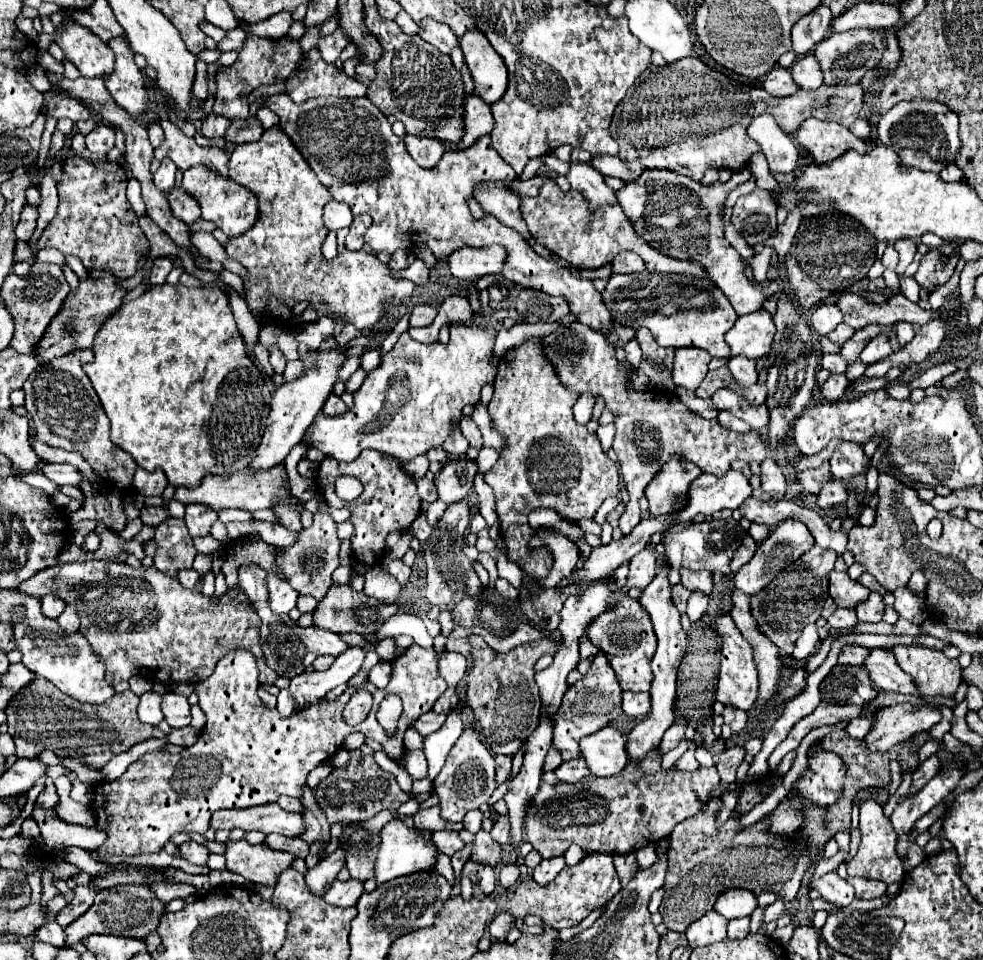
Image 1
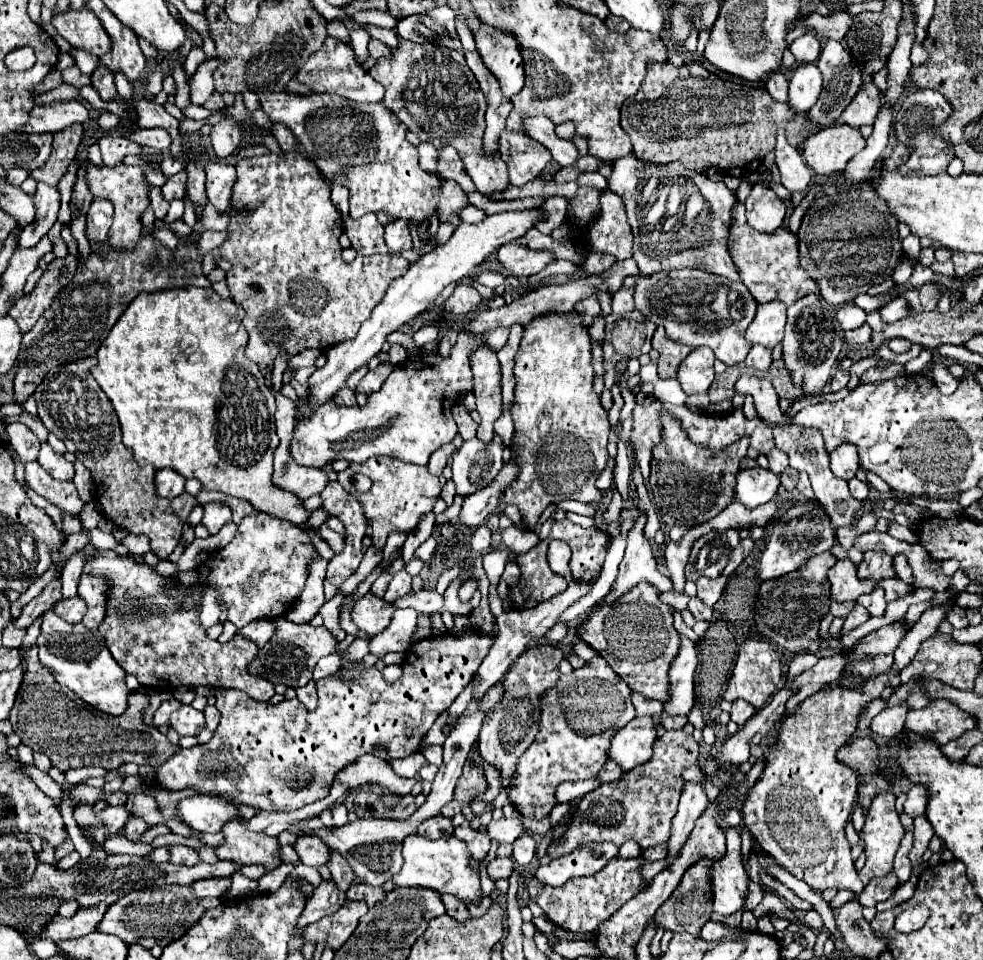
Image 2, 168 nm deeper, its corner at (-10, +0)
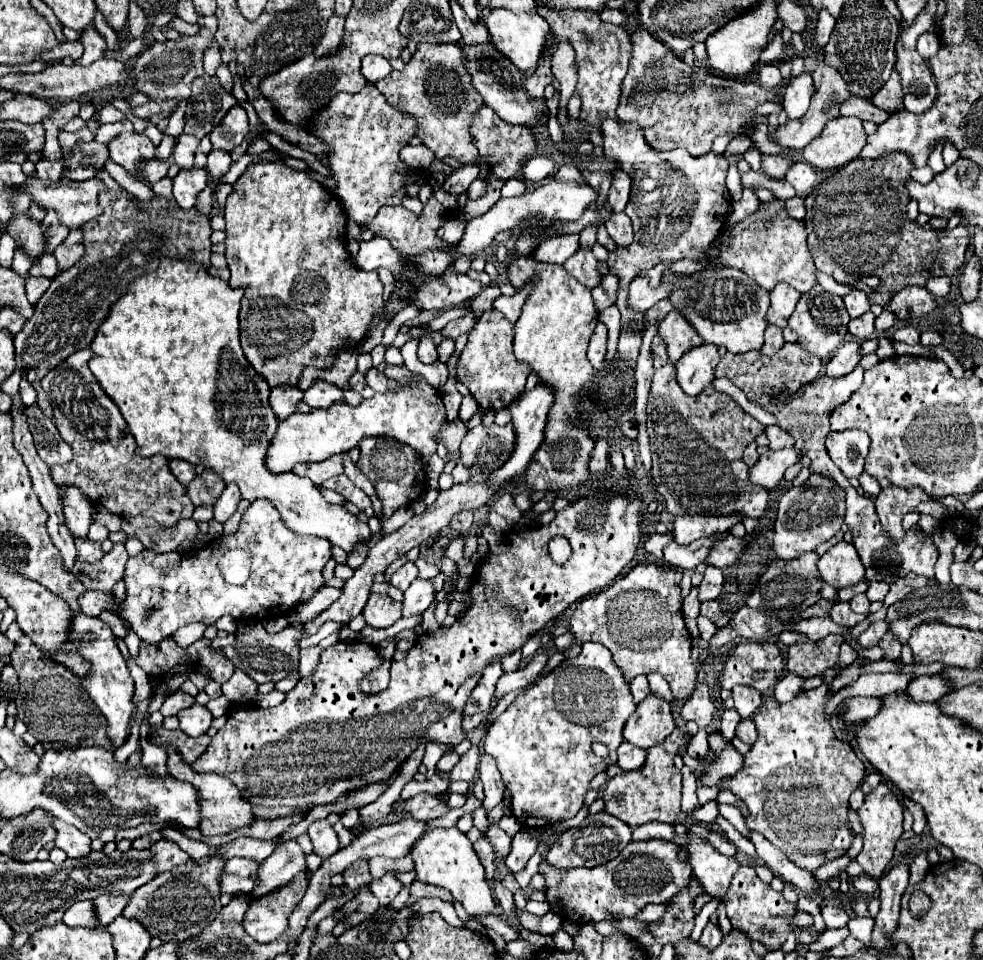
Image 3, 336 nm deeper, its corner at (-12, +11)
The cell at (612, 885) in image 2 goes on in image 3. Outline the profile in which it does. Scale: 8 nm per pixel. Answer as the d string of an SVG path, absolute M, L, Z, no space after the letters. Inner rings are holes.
M650 839L632 841L626 849L606 865L592 869L556 869L548 863L540 865L540 873L546 877L546 899L554 913L560 917L584 925L588 921L612 921L612 917L634 917L648 903L666 903L688 887L692 867L678 859L680 847L672 841Z

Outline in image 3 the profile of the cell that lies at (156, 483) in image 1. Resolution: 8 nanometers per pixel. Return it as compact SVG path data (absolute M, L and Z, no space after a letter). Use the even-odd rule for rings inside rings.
M172 459L172 461L170 461L170 469L172 469L172 473L176 475L176 479L180 479L180 483L182 483L184 487L196 477L194 465L188 465L188 461L182 461L182 459Z

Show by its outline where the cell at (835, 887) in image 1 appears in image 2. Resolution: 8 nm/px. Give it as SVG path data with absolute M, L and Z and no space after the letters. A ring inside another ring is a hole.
M946 606L926 610L920 616L920 620L900 640L900 644L894 652L894 666L890 670L886 670L884 674L878 674L874 680L870 680L870 684L866 684L866 688L862 692L850 692L846 688L834 686L834 688L822 688L816 694L812 694L810 698L806 698L798 706L796 712L788 714L782 720L780 730L778 730L778 742L768 748L764 772L758 778L758 782L754 784L754 788L750 790L750 794L742 806L744 824L750 828L752 836L762 846L762 850L766 850L770 856L774 856L790 874L804 880L812 890L822 892L828 888L836 888L836 890L850 890L858 896L864 888L864 884L860 882L858 872L854 868L852 856L850 856L850 844L844 836L844 826L846 826L852 806L856 802L856 782L858 780L856 780L856 772L836 758L836 752L856 732L856 722L858 722L858 714L860 714L862 706L880 698L884 686L896 688L900 684L898 672L906 664L910 664L910 660L916 656L920 644L926 638L930 638L932 634L936 634L940 622L946 620L946 616L948 616Z

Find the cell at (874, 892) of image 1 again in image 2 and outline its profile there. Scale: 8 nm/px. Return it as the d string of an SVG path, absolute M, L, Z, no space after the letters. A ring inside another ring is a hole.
M892 872L890 876L870 880L858 898L860 898L862 906L876 906L878 902L892 898L896 894L896 890L898 890L898 878Z

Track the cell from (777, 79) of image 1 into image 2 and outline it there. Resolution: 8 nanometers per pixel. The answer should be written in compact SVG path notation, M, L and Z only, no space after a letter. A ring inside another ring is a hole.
M774 72L768 80L766 80L766 90L768 94L778 100L778 102L786 102L788 100L788 84L790 78L784 72Z

